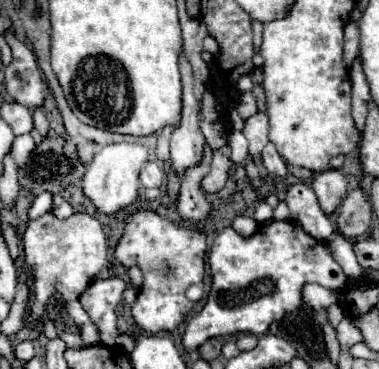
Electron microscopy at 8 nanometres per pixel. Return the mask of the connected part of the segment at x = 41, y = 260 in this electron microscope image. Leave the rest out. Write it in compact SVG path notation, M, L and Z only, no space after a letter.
M43 214L29 222L23 236L23 254L35 274L31 312L27 320L37 324L45 314L49 314L55 292L61 292L65 300L75 300L87 290L93 276L107 262L107 236L99 220L89 214L73 214L67 220L57 220L53 214Z

